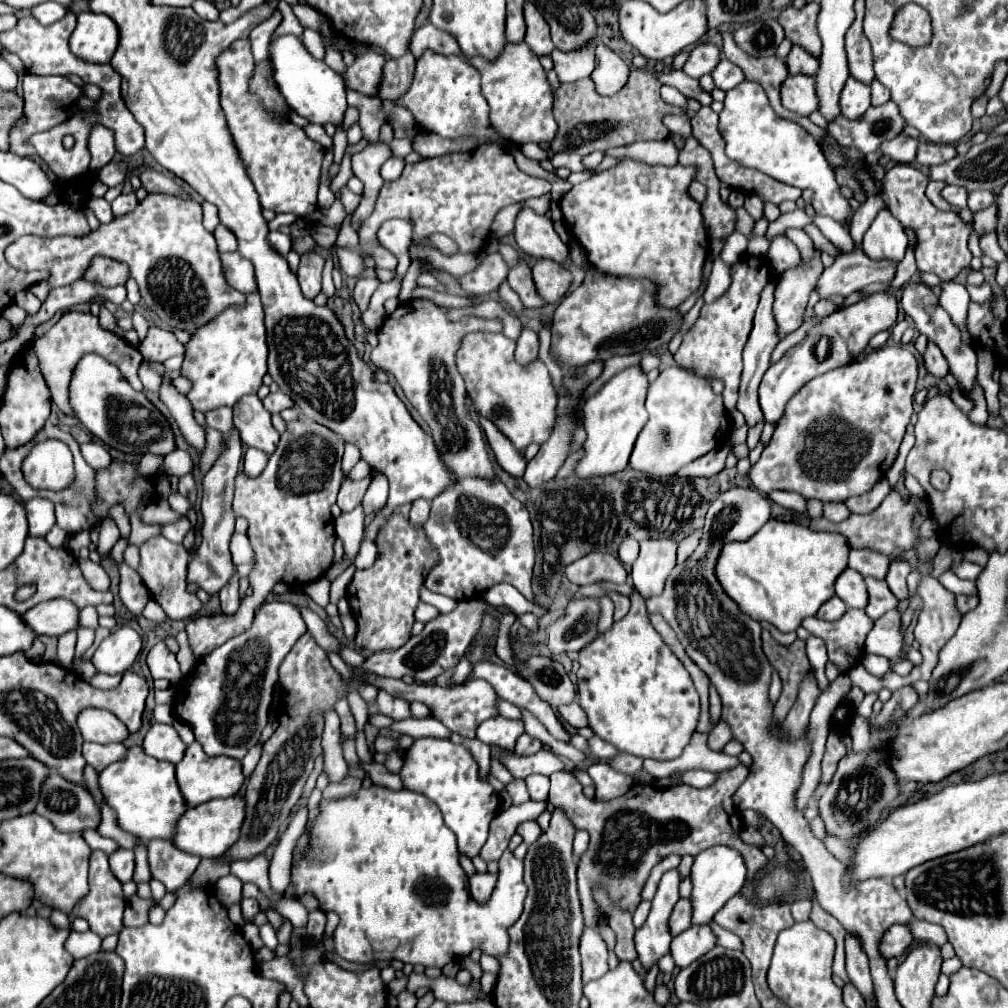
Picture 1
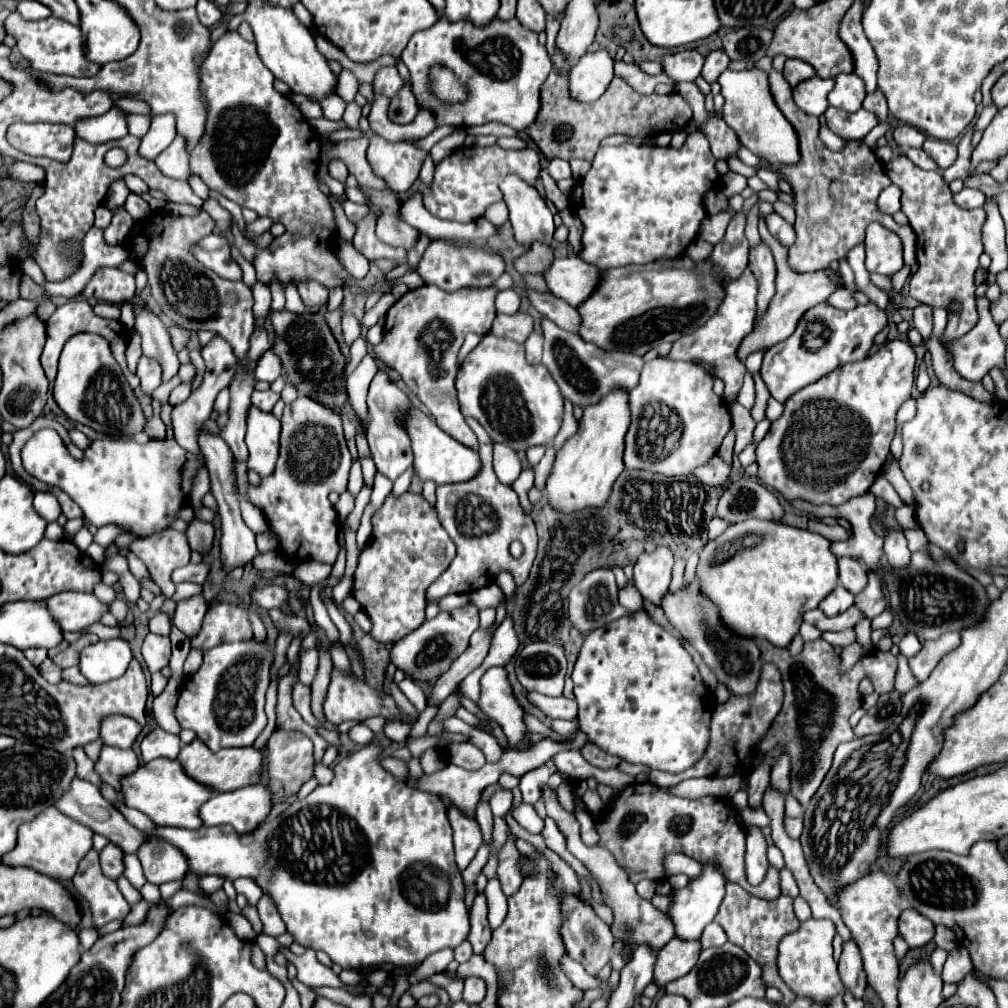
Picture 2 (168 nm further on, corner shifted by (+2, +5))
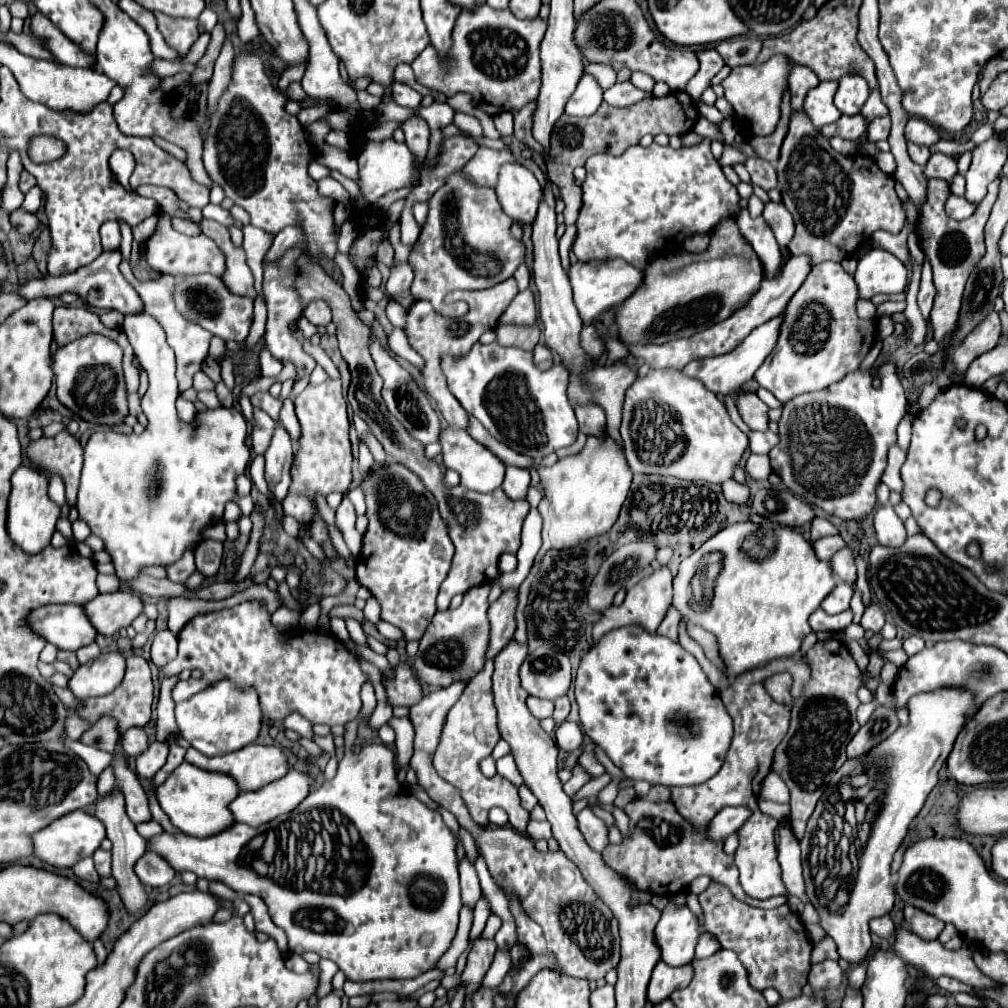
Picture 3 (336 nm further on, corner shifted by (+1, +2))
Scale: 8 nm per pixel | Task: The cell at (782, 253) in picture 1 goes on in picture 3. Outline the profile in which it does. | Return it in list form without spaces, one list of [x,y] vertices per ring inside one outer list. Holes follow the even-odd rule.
[[[768,202],[764,212],[764,220],[770,224],[776,240],[780,246],[788,246],[790,238],[794,236],[794,220],[782,202]]]

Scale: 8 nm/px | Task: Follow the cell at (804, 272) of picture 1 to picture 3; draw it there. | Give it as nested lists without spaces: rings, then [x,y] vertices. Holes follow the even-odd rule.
[[[794,114],[790,120],[788,136],[784,138],[780,158],[776,164],[778,172],[778,188],[782,192],[782,204],[788,208],[788,212],[794,216],[796,222],[796,234],[788,244],[790,254],[810,254],[814,264],[832,260],[840,262],[848,256],[854,256],[854,252],[866,244],[866,240],[876,230],[886,230],[890,234],[898,234],[906,224],[906,212],[902,210],[902,204],[894,192],[894,178],[882,172],[874,158],[870,156],[842,156],[832,150],[826,138],[820,136],[820,132],[812,126],[808,116]]]

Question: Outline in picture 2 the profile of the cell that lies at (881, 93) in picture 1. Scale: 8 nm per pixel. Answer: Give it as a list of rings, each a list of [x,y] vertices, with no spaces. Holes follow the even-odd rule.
[[[877,89],[877,91],[869,93],[869,95],[865,97],[865,101],[863,101],[863,109],[877,113],[877,117],[879,117],[881,123],[883,123],[883,121],[887,119],[887,115],[889,115],[889,113],[887,113],[887,99],[885,99],[883,91]]]

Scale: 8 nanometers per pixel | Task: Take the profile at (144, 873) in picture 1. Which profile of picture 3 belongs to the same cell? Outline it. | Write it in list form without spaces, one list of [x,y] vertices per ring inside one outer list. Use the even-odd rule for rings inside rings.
[[[64,736],[64,740],[62,740],[68,748],[72,748],[86,764],[88,764],[88,768],[90,768],[90,772],[94,774],[94,776],[98,776],[100,774],[100,770],[104,770],[106,768],[106,762],[112,762],[112,754],[108,754],[108,752],[104,752],[104,750],[100,750],[100,748],[94,748],[94,746],[86,746],[86,744],[82,744],[80,740],[70,740],[68,736]]]

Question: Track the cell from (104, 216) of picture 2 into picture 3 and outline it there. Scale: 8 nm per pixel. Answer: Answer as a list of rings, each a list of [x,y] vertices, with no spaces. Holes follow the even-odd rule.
[[[104,222],[102,230],[100,230],[100,236],[102,236],[102,246],[104,246],[106,252],[108,250],[120,250],[122,234],[120,234],[118,222]]]

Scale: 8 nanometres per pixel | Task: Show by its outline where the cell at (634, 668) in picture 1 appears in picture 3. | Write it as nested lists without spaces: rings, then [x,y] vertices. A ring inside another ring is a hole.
[[[624,626],[624,628],[610,630],[608,634],[604,634],[600,638],[600,642],[596,646],[592,646],[588,650],[588,654],[584,654],[584,658],[580,662],[580,668],[578,668],[578,674],[576,674],[574,688],[576,688],[576,702],[578,702],[578,708],[580,708],[580,724],[582,724],[584,732],[592,738],[592,742],[596,746],[600,746],[608,754],[608,758],[630,780],[646,780],[648,784],[662,784],[662,786],[696,786],[696,784],[706,782],[708,778],[712,778],[726,760],[730,740],[732,740],[732,734],[734,734],[732,732],[732,718],[726,712],[722,700],[716,698],[718,690],[710,684],[710,680],[702,672],[700,664],[696,662],[696,658],[690,652],[686,652],[678,642],[672,642],[672,640],[668,640],[664,636],[658,636],[658,634],[650,634],[650,632],[646,632],[638,626]]]

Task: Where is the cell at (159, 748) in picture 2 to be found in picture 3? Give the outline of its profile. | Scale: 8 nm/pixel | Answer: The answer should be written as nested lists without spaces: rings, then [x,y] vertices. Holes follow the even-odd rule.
[[[152,742],[150,748],[136,758],[138,776],[152,780],[156,776],[156,772],[166,764],[166,758],[168,758],[168,744]]]

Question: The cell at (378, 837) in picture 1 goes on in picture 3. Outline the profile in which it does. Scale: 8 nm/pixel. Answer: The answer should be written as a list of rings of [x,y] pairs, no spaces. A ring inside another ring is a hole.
[[[370,744],[362,748],[358,754],[348,750],[344,758],[338,764],[338,772],[332,780],[324,782],[318,790],[314,790],[296,810],[292,810],[286,816],[280,816],[268,824],[262,824],[258,828],[252,828],[248,824],[234,824],[232,828],[208,836],[208,838],[194,838],[188,834],[160,834],[158,838],[150,840],[152,850],[164,856],[170,866],[176,872],[194,872],[196,876],[208,878],[208,880],[222,880],[238,894],[256,894],[260,896],[266,906],[270,908],[272,922],[282,928],[288,936],[288,948],[292,954],[304,954],[304,952],[316,952],[322,958],[328,958],[338,964],[338,968],[346,974],[352,982],[370,982],[370,980],[404,980],[404,978],[416,978],[436,966],[440,956],[450,948],[452,938],[456,936],[458,928],[458,914],[462,908],[460,900],[460,880],[458,880],[458,860],[456,860],[456,838],[444,824],[442,816],[438,812],[432,812],[426,804],[422,804],[412,794],[404,792],[404,788],[396,780],[396,762],[394,752],[384,744]],[[254,860],[260,860],[268,866],[266,874],[258,874],[254,868]]]

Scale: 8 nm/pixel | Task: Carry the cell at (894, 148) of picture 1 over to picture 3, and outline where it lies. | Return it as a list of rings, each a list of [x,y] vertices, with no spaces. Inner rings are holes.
[[[910,118],[906,124],[906,138],[920,146],[932,146],[940,140],[940,134],[930,122],[922,118]]]

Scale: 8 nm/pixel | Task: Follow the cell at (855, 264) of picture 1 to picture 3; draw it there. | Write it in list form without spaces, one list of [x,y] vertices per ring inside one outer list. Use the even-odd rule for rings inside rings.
[[[782,314],[766,324],[762,324],[758,330],[752,330],[752,334],[742,342],[742,346],[738,346],[736,350],[732,350],[730,354],[724,354],[724,356],[712,356],[712,358],[706,358],[706,360],[694,360],[690,362],[682,372],[684,376],[688,378],[696,378],[700,380],[710,392],[714,394],[730,394],[734,392],[736,388],[740,388],[744,382],[748,382],[754,372],[758,370],[758,366],[764,362],[766,354],[770,354],[770,350],[774,350],[774,342],[776,342],[776,336],[778,336],[778,326],[782,324]]]

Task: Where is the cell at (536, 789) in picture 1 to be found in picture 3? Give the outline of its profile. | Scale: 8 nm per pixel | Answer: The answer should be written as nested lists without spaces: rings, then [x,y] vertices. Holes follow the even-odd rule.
[[[522,784],[522,786],[520,786],[520,804],[522,804],[522,808],[530,812],[530,810],[536,806],[536,802],[538,802],[538,800],[536,800],[534,794],[530,792],[530,788],[528,788],[526,784]]]

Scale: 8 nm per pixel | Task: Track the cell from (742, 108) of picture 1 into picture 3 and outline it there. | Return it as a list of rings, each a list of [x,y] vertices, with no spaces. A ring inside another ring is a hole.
[[[776,54],[762,64],[732,68],[730,76],[722,82],[724,98],[732,104],[738,124],[744,124],[746,132],[750,132],[752,136],[768,136],[774,132],[776,122],[780,118],[782,96],[788,90],[790,68],[792,68],[790,58],[786,58],[784,54]]]

